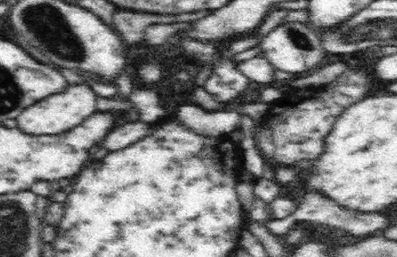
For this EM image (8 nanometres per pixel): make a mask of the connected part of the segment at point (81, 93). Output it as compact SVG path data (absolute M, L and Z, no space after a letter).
M89 80L84 83L69 84L54 95L48 95L40 101L33 103L30 107L23 109L21 114L16 118L17 128L22 129L22 132L36 135L52 136L55 134L65 133L70 131L77 124L81 124L92 113L97 112L97 101L99 96L92 89Z

